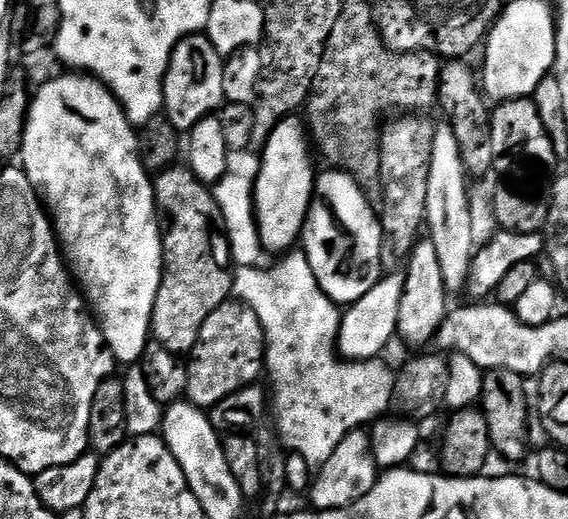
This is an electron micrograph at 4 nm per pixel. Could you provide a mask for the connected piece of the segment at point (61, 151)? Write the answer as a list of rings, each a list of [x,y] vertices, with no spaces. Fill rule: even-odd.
[[[66,74],[70,76],[54,76],[46,80],[29,97],[29,108],[26,112],[25,128],[23,130],[23,142],[20,153],[20,167],[26,173],[26,177],[32,182],[32,186],[40,193],[48,215],[54,225],[55,233],[60,241],[60,251],[73,275],[76,283],[84,293],[93,315],[96,317],[98,327],[102,329],[106,345],[110,347],[110,353],[115,361],[122,366],[134,366],[139,363],[146,349],[146,345],[152,336],[150,323],[156,306],[156,294],[160,290],[162,281],[162,231],[158,229],[158,213],[154,206],[154,186],[151,177],[138,157],[138,132],[130,119],[122,113],[122,107],[118,99],[102,85],[96,77],[89,74]]]

